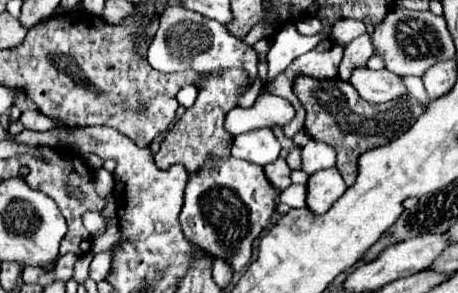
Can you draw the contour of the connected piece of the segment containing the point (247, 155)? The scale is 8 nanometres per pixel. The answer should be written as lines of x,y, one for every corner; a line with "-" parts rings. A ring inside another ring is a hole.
254,129
242,135
236,135
232,145
232,155
238,159
246,159
254,165
268,165
278,159
280,143
276,141
272,129

